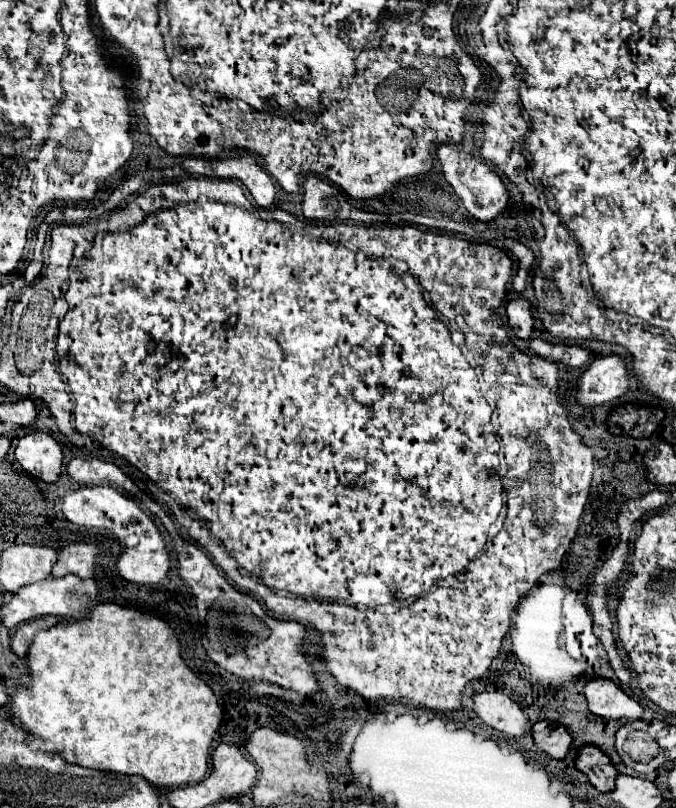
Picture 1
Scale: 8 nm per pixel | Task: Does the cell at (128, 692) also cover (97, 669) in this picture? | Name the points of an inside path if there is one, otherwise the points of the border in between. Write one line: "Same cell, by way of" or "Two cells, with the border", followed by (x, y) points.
Same cell, by way of (106, 679)

